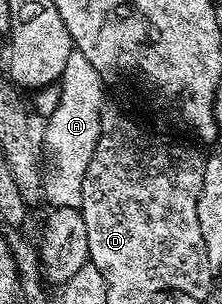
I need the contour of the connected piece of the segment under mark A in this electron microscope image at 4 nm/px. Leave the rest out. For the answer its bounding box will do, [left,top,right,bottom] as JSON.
[43,48,105,208]

